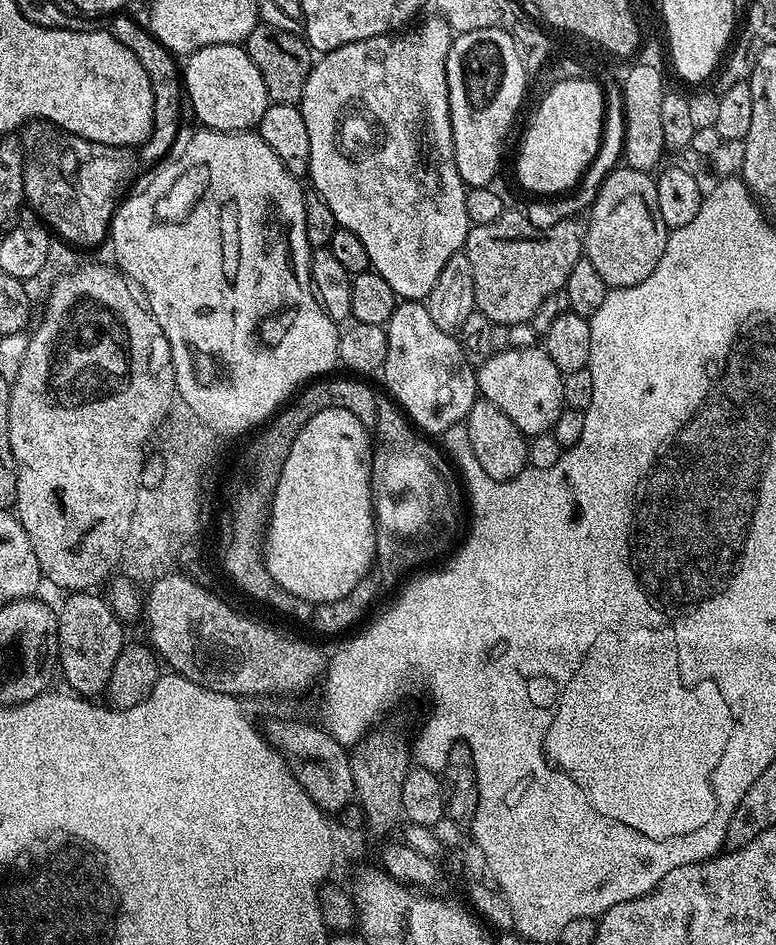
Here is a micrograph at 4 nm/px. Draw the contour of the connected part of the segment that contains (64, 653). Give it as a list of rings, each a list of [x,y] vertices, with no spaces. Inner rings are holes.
[[[73,592],[65,595],[64,605],[58,608],[56,625],[58,626],[58,668],[64,672],[64,680],[75,695],[85,698],[96,698],[103,693],[110,682],[110,674],[114,670],[114,662],[118,662],[118,654],[124,649],[125,625],[119,616],[112,611],[112,605],[100,594]]]

